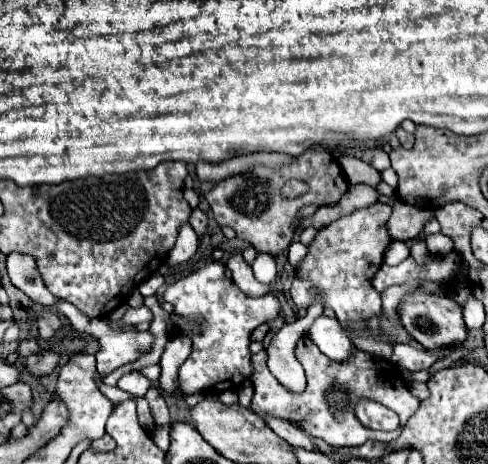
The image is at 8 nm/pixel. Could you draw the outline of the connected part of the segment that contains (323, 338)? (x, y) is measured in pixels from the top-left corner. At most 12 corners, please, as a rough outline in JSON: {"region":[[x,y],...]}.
{"region":[[317,317],[309,337],[333,361],[355,349],[335,317]]}

